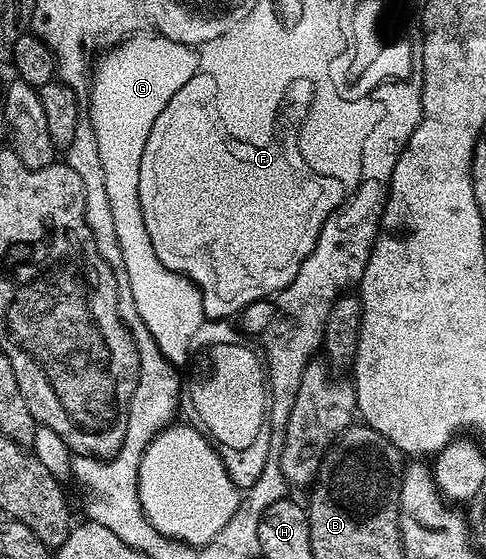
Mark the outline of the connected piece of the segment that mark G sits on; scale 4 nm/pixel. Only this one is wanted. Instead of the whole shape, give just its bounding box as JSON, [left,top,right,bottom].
[88,34,204,366]

